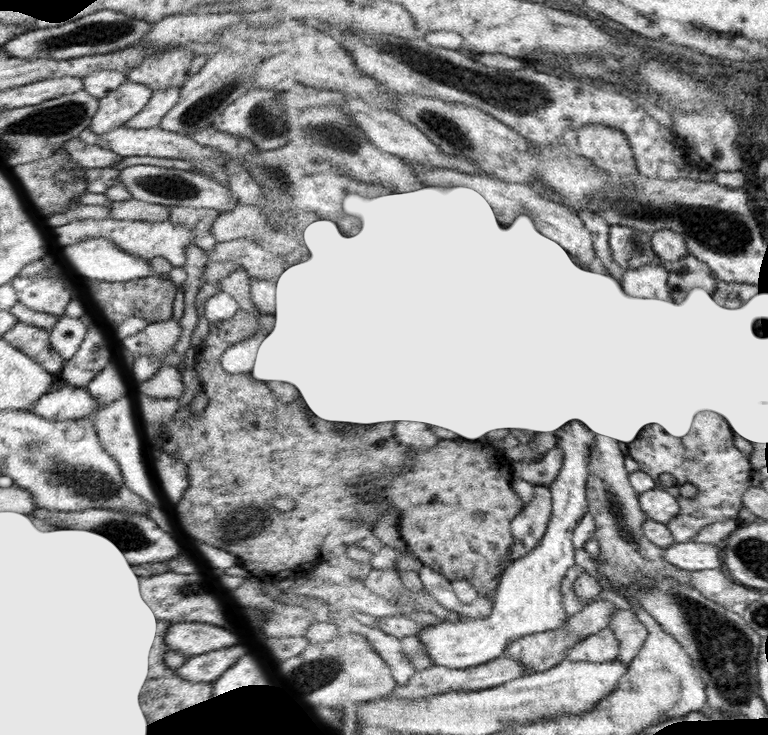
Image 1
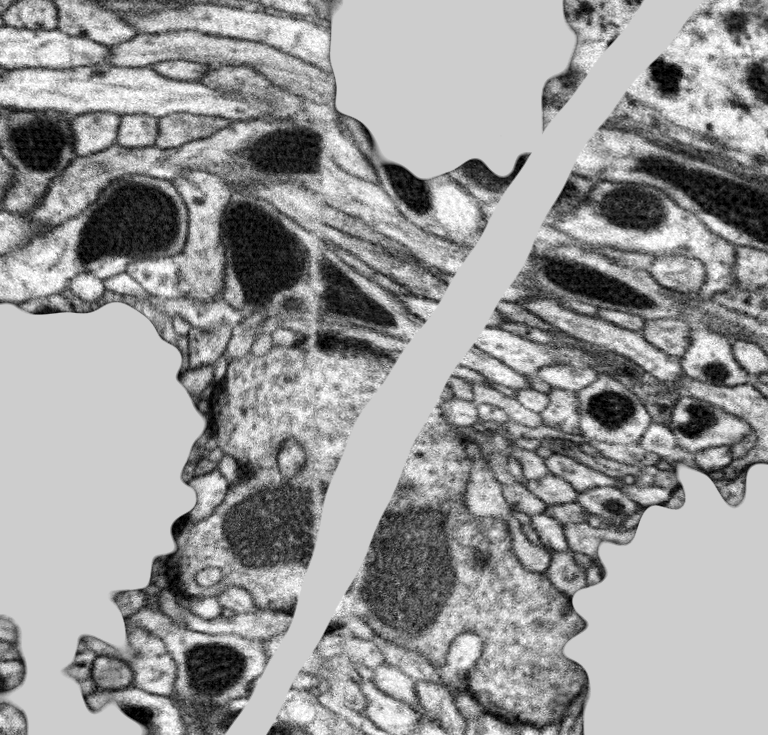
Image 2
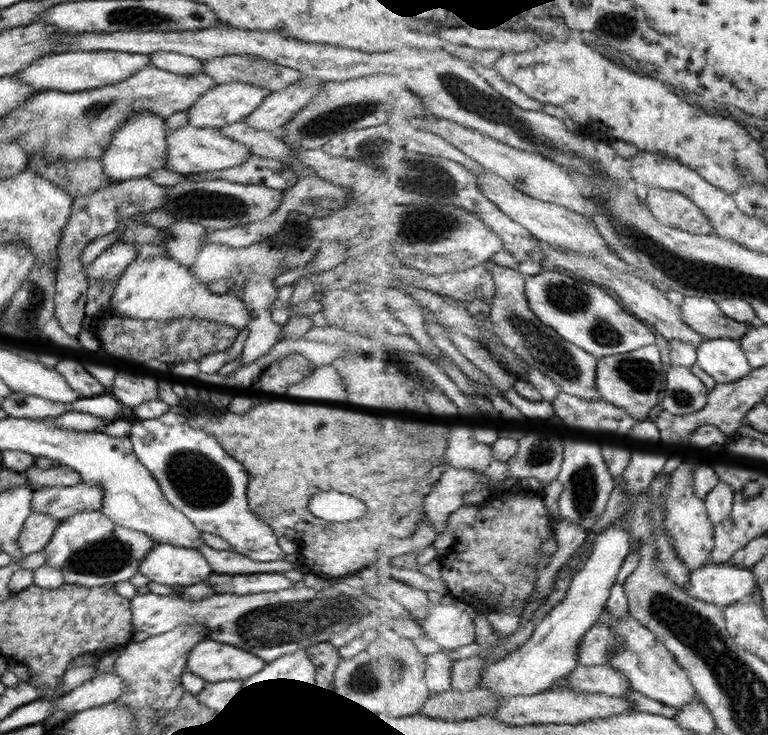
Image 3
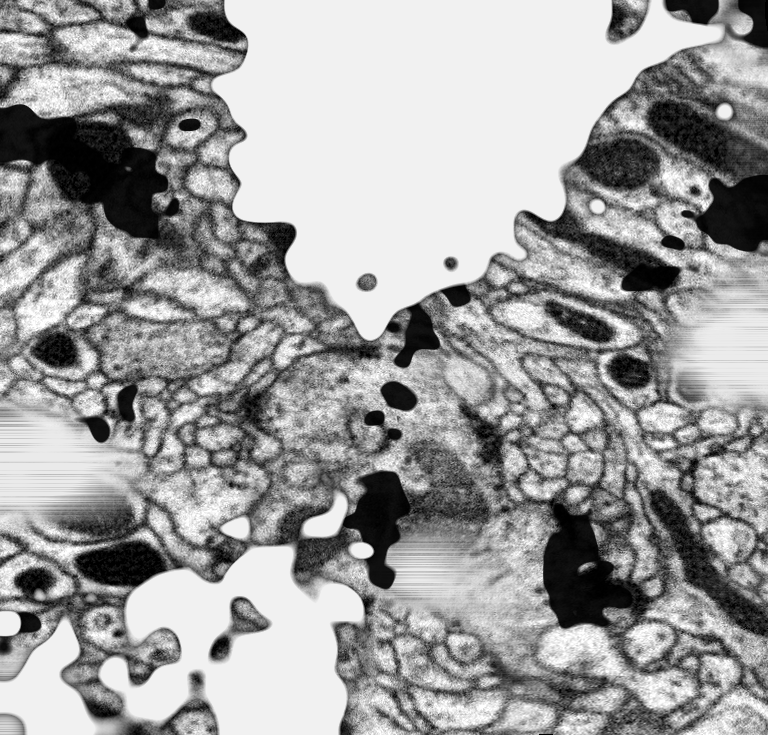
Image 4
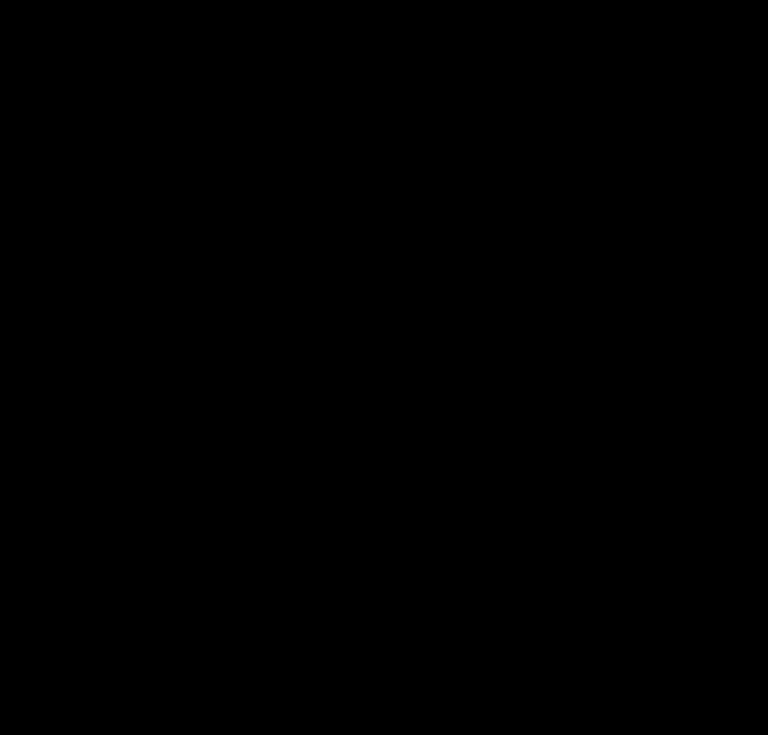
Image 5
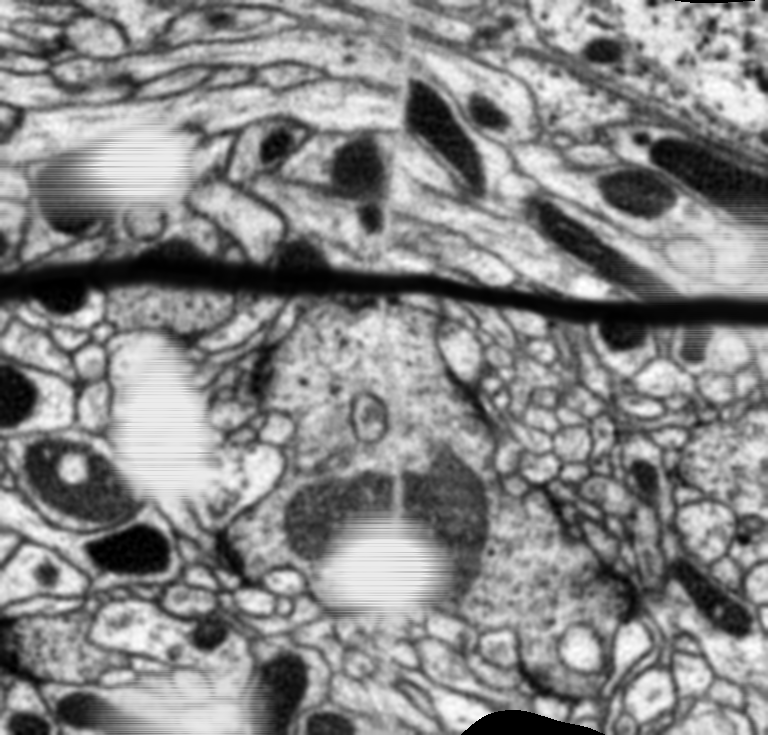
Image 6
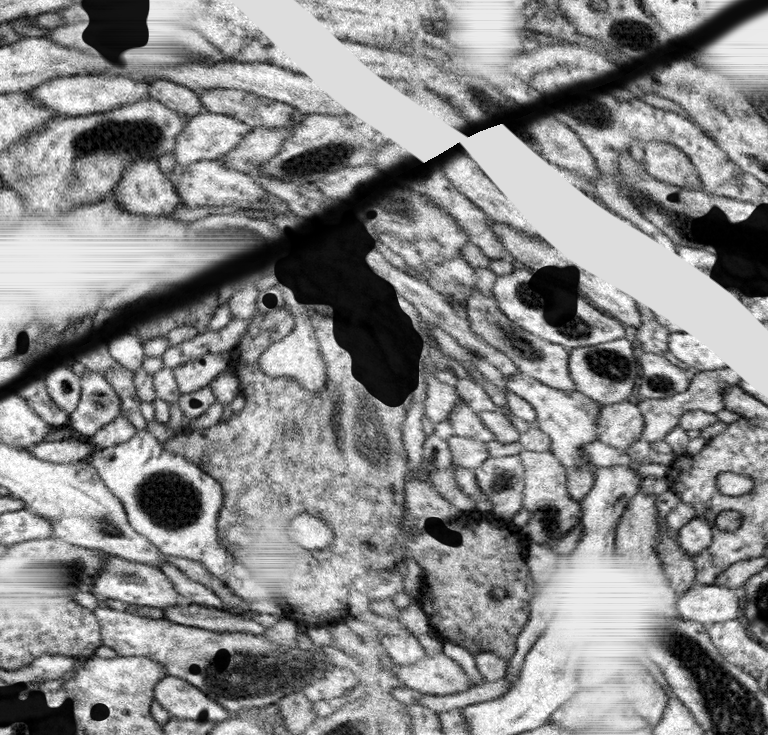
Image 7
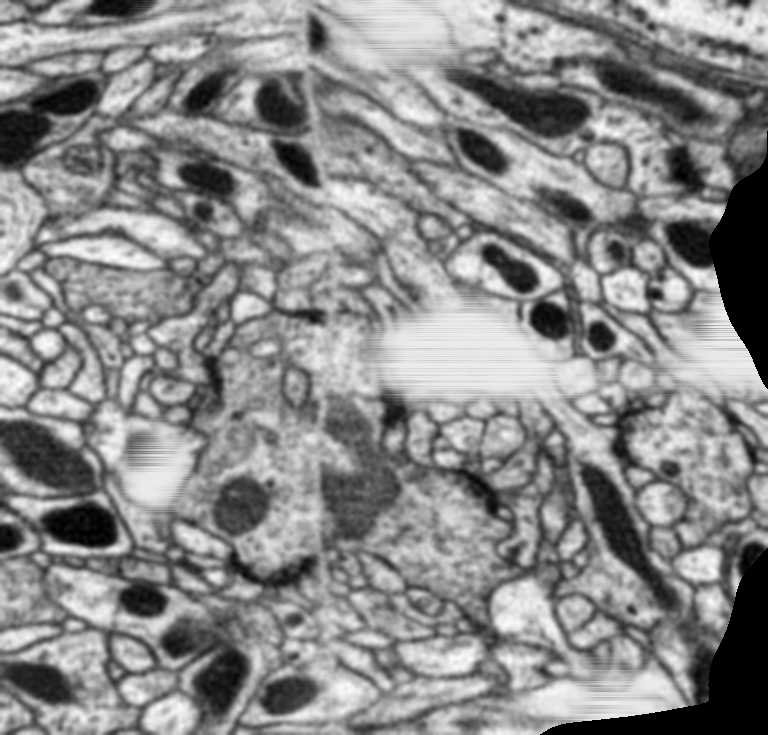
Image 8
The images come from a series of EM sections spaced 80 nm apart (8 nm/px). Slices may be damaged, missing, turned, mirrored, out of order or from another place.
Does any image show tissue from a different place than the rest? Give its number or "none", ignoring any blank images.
none

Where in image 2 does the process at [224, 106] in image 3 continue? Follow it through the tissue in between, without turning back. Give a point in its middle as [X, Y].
[89, 133]

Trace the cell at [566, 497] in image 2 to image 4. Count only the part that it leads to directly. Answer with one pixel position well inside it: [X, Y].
[587, 468]

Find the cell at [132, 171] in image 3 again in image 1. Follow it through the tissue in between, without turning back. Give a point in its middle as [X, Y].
[89, 157]

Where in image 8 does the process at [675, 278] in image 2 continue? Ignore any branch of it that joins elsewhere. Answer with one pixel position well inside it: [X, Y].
[611, 165]

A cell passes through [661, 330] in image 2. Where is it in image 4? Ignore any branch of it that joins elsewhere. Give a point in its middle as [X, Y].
[691, 309]

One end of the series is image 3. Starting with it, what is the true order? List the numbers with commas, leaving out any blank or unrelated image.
3, 7, 1, 8, 4, 6, 2

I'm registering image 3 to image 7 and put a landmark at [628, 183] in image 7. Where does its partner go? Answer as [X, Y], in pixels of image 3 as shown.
[630, 237]

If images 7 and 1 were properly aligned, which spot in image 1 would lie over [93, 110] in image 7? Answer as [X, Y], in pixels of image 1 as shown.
[23, 105]

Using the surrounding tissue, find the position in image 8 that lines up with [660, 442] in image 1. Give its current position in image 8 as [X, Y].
[656, 427]

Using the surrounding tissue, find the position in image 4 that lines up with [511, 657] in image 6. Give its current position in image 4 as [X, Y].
[478, 658]

